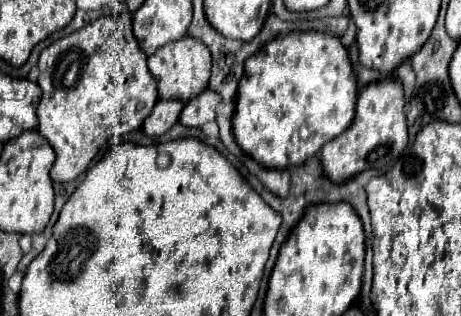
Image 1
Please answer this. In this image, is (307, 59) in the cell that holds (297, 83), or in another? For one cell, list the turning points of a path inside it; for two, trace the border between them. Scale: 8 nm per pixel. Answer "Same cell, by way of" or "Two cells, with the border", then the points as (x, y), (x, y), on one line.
Same cell, by way of (302, 70)

